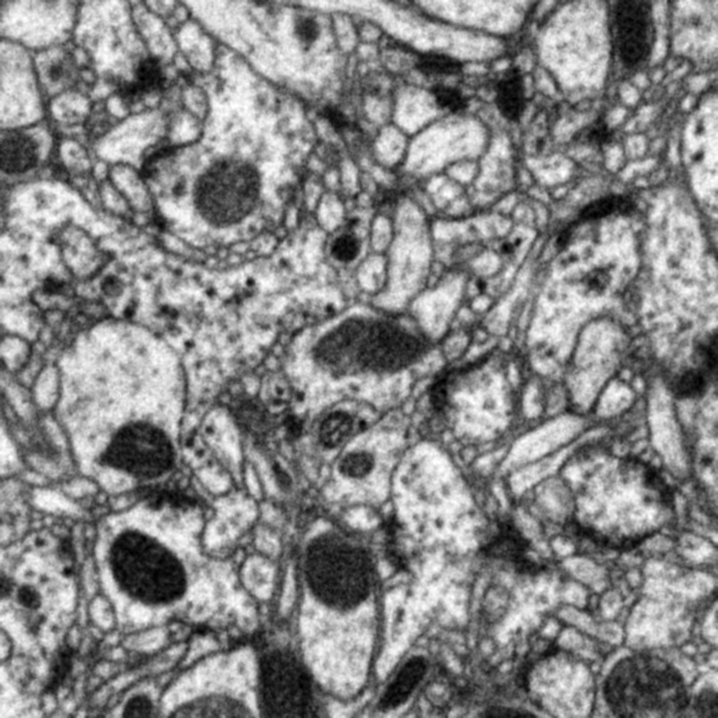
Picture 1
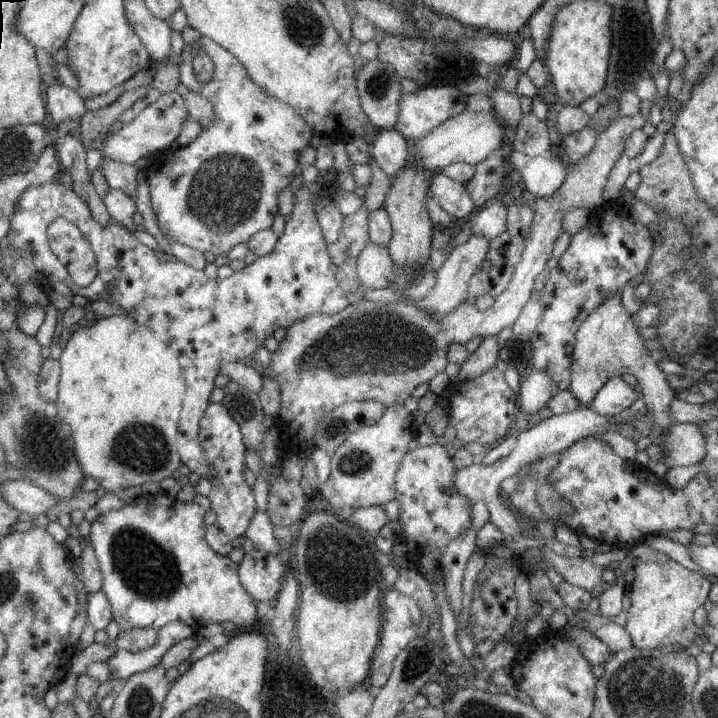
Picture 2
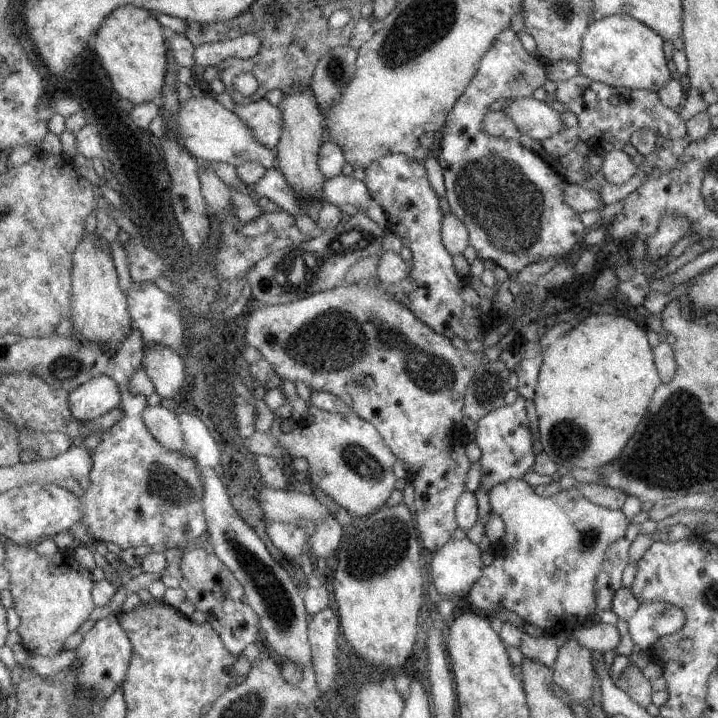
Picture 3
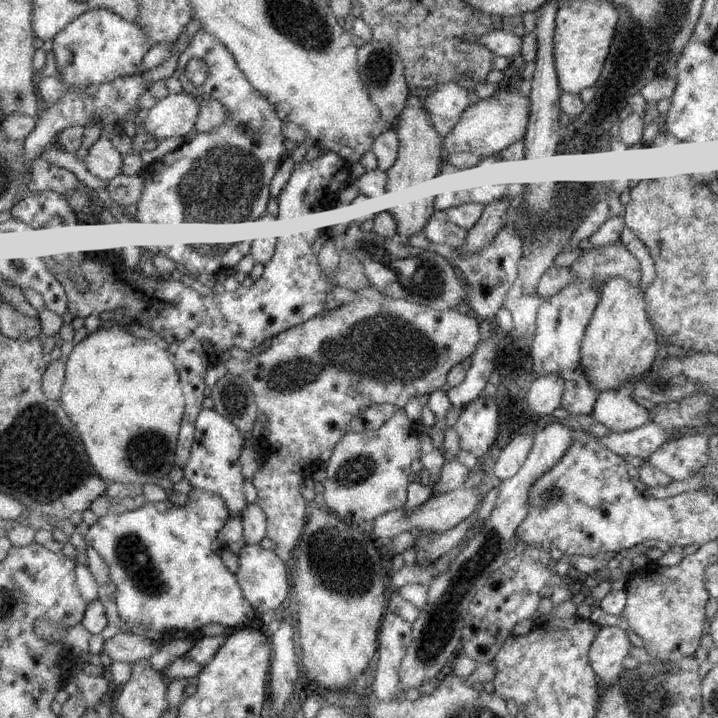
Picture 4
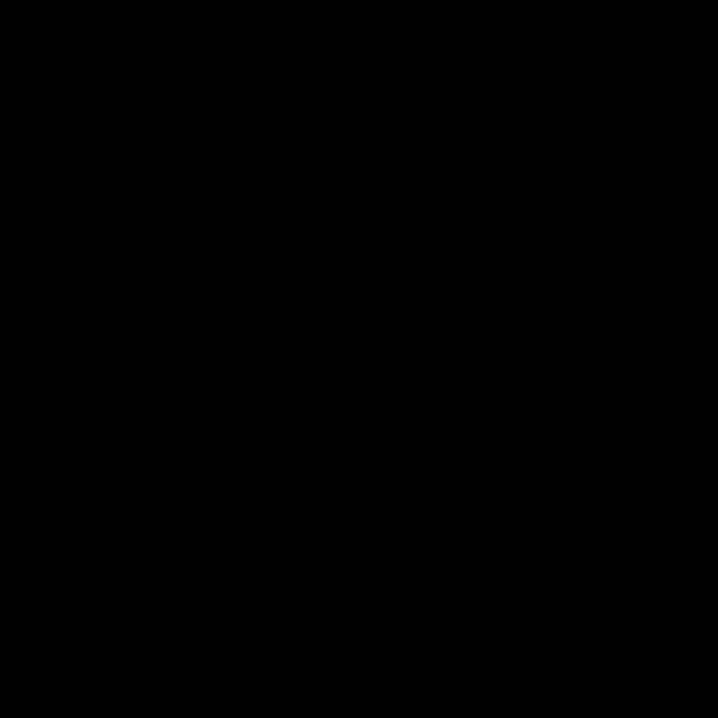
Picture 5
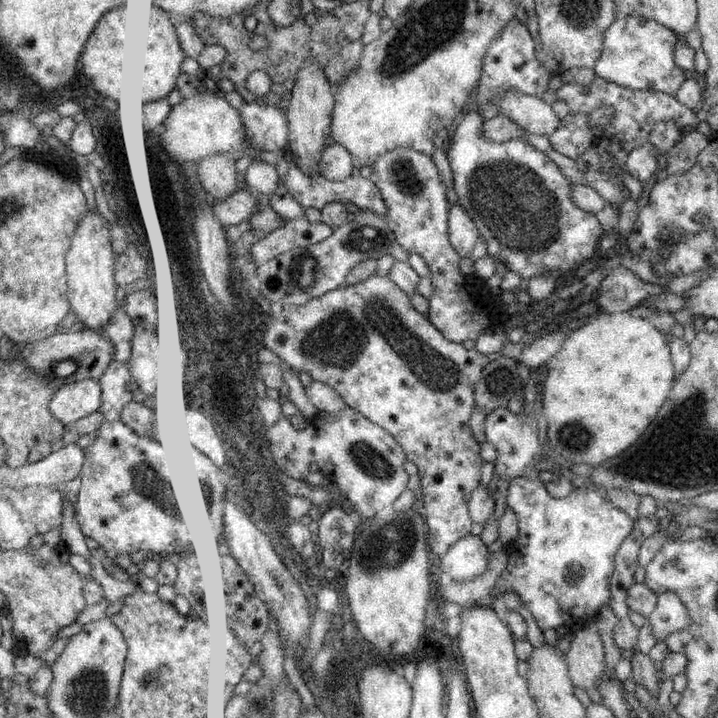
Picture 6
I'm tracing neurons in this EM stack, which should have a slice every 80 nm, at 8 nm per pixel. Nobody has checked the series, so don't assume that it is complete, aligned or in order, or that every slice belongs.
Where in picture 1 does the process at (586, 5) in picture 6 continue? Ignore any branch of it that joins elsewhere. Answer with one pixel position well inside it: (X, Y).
(160, 0)

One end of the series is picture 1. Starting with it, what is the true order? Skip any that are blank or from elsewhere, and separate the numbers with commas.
1, 2, 4, 3, 6

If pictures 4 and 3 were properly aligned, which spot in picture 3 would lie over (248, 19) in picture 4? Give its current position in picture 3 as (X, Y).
(469, 24)

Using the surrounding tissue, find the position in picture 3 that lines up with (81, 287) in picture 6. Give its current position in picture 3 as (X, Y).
(85, 287)

